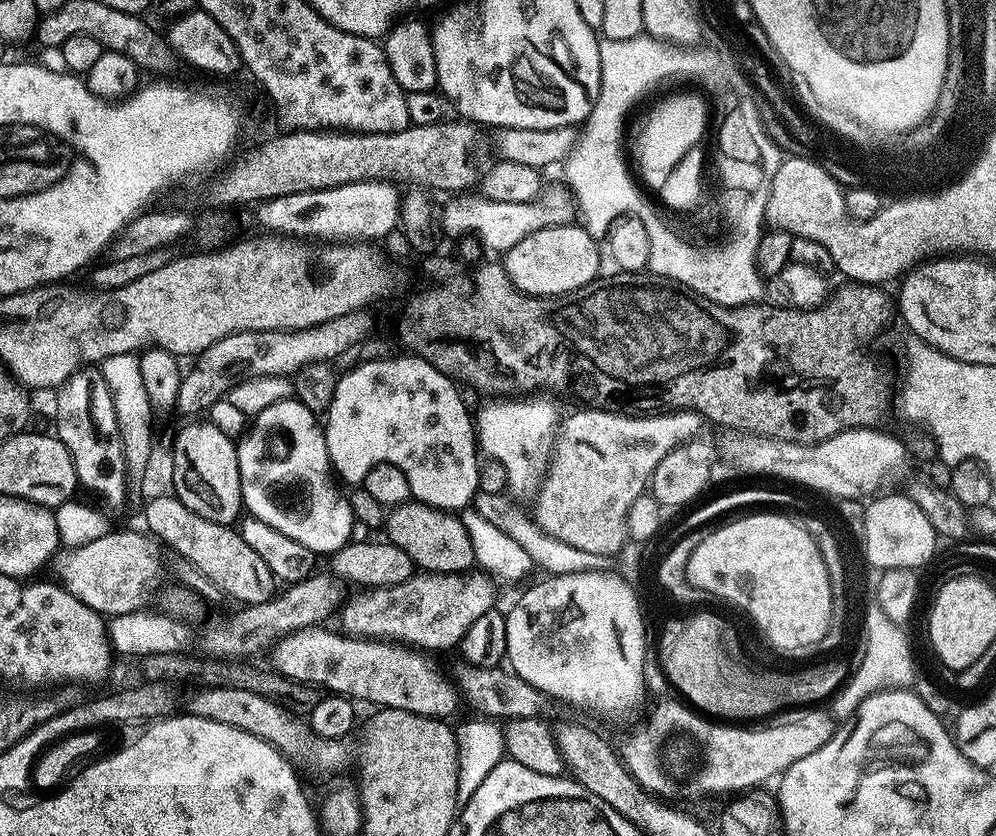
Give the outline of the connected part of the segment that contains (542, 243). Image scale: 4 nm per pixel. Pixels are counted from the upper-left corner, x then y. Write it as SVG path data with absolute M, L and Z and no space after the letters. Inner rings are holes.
M569 222L539 228L527 232L521 240L507 248L502 256L504 272L512 279L517 293L553 298L552 296L564 296L567 292L579 293L589 287L587 284L600 272L600 252L596 249L597 241L584 226L573 226Z

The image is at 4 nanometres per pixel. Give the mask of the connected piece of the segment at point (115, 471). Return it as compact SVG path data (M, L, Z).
M85 366L70 374L59 388L55 389L56 396L56 428L55 436L70 450L74 458L74 470L81 489L89 488L97 492L110 507L116 508L124 498L124 451L126 445L120 439L120 427L116 421L116 411L110 390L104 381L103 371L96 366Z

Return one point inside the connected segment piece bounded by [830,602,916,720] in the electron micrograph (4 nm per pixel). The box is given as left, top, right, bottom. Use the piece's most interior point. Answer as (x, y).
(887, 664)

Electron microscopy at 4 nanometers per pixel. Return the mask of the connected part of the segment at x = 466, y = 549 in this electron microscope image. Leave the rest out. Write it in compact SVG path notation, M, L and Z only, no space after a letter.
M407 502L398 504L387 513L387 539L406 551L412 562L426 572L464 572L474 563L473 547L459 515L448 510L431 508L428 504Z

